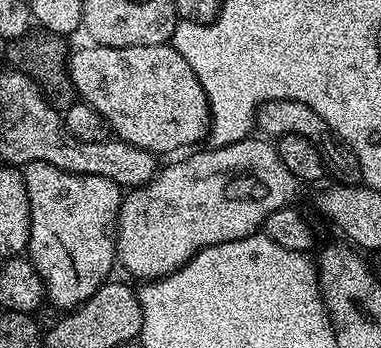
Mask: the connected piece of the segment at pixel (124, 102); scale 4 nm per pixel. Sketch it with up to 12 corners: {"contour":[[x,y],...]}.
{"contour":[[172,44],[69,54],[78,98],[162,155],[204,142],[209,104]]}

